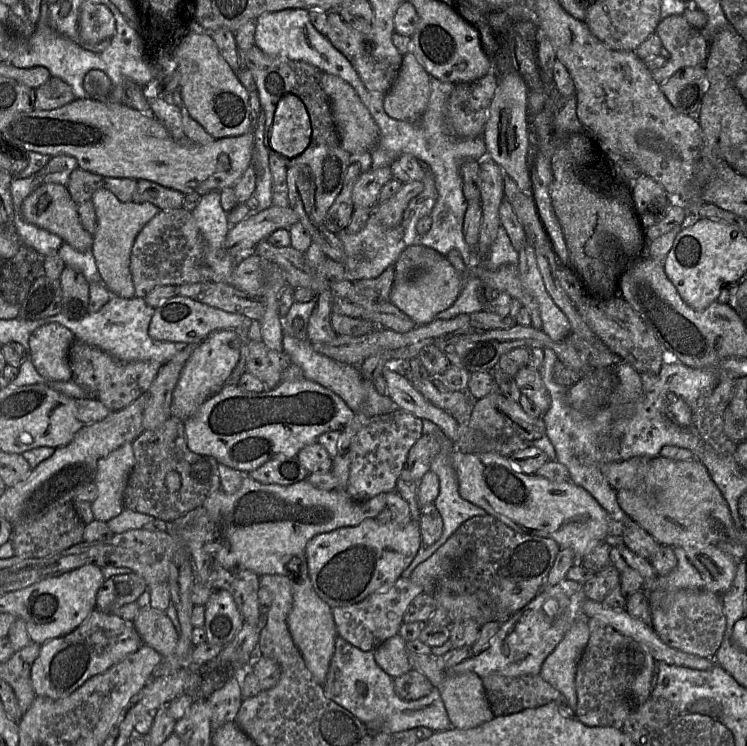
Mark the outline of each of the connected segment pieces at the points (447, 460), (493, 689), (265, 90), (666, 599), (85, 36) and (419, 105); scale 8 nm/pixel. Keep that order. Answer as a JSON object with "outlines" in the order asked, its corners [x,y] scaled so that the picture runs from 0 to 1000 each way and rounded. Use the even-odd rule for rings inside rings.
{"outlines":[[[[566,563],[566,582],[573,582],[580,584],[589,595],[588,605],[577,619],[576,630],[581,633],[588,641],[588,647],[589,647],[588,662],[584,670],[581,672],[581,676],[585,684],[588,685],[593,698],[593,713],[590,720],[581,729],[576,732],[570,732],[566,729],[564,731],[557,747],[545,760],[545,763],[539,765],[537,775],[548,775],[553,764],[561,756],[564,756],[574,747],[577,747],[601,723],[601,720],[612,712],[612,709],[621,700],[633,693],[644,693],[652,690],[648,682],[621,670],[614,664],[613,642],[610,633],[604,621],[604,611],[608,603],[606,594],[601,588],[598,588],[592,576],[584,568],[573,563]]],[[[723,903],[692,908],[655,905],[644,910],[663,960],[679,960],[703,950],[743,942],[759,960],[770,961],[758,934]]],[[[341,60],[329,70],[321,71],[320,84],[321,82],[328,86],[340,103],[343,122],[348,131],[348,143],[355,150],[352,189],[360,208],[373,212],[384,225],[398,220],[408,220],[416,225],[422,243],[422,255],[416,269],[416,287],[424,300],[434,302],[438,283],[459,252],[465,228],[471,220],[471,208],[456,194],[442,135],[430,115],[432,97],[407,82],[361,75]],[[387,125],[404,134],[412,149],[418,170],[416,190],[412,198],[402,209],[390,213],[367,202],[361,192],[363,170],[371,139],[380,127]]],[[[924,788],[900,794],[877,792],[869,804],[873,842],[892,865],[920,877],[957,882],[972,845],[967,798]]],[[[111,3],[104,25],[104,59],[131,59],[150,51],[155,42],[154,24],[138,5]]],[[[553,71],[541,74],[530,106],[515,126],[515,150],[531,161],[558,162],[574,137],[576,107],[577,102]]]]}

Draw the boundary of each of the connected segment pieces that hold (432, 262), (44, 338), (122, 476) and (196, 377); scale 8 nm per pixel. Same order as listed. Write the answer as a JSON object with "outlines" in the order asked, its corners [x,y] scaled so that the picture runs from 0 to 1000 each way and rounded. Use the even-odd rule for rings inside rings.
{"outlines":[[[[568,328],[545,331],[529,353],[529,374],[522,405],[546,422],[558,437],[577,433],[613,399],[622,370],[586,336]]],[[[75,433],[47,442],[39,456],[39,480],[50,499],[63,508],[94,511],[96,497],[91,471],[100,454],[92,441]]],[[[169,592],[131,618],[127,650],[130,668],[122,674],[129,697],[143,700],[166,682],[166,658],[181,614],[177,592]]],[[[312,441],[288,444],[265,461],[250,483],[233,521],[229,559],[249,564],[276,536],[292,527],[320,485],[323,454]]]]}

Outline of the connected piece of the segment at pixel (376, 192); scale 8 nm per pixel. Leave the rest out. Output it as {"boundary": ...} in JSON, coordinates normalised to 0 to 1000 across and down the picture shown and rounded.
{"boundary":[[[522,223],[486,231],[471,256],[475,282],[481,279],[501,279],[506,273],[510,255],[525,240],[527,237]]]}

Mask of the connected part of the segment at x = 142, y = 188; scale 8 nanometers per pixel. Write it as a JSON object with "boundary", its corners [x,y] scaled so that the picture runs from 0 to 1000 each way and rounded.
{"boundary":[[[189,240],[183,243],[183,253],[178,263],[179,272],[198,271],[216,283],[233,282],[245,276],[248,260],[216,249],[207,244]]]}

